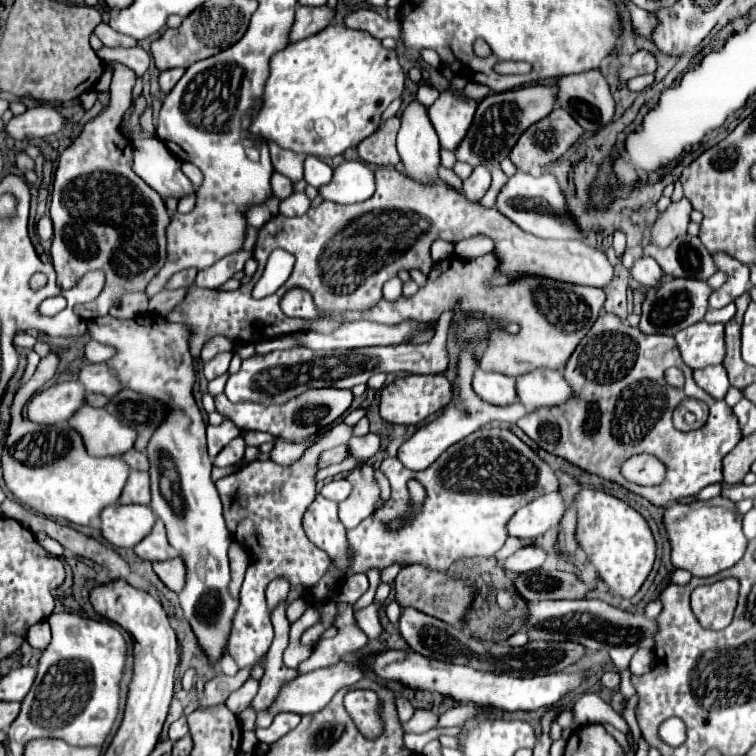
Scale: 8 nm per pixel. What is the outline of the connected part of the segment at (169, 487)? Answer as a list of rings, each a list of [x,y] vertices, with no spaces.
[[[142,313],[134,319],[114,319],[110,315],[92,319],[88,321],[88,333],[94,341],[116,349],[116,355],[106,365],[116,371],[124,387],[140,391],[140,395],[152,395],[170,407],[168,419],[152,433],[146,447],[152,489],[150,507],[164,521],[168,541],[180,551],[188,569],[186,587],[180,591],[184,615],[200,647],[212,661],[218,661],[228,643],[238,601],[228,595],[228,547],[232,537],[222,517],[220,495],[210,477],[212,459],[206,449],[206,423],[192,395],[194,367],[188,349],[188,331],[156,313]]]

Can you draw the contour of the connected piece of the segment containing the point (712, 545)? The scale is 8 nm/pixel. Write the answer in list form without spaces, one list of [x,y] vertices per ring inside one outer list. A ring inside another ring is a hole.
[[[716,497],[708,501],[694,501],[690,505],[674,503],[664,511],[664,529],[670,541],[670,561],[678,569],[686,569],[696,577],[710,577],[740,561],[746,551],[746,537],[742,533],[742,517],[736,515],[734,503]]]

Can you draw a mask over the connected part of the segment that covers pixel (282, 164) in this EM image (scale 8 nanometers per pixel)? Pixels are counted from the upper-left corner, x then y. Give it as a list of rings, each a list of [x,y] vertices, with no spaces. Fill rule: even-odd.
[[[270,143],[270,155],[272,155],[274,169],[278,173],[290,177],[292,181],[302,179],[302,163],[304,163],[306,155],[296,155],[294,151],[284,151],[282,147],[276,147],[276,143]]]

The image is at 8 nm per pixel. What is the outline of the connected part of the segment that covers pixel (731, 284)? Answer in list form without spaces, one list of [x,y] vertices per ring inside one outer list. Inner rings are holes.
[[[724,251],[714,255],[714,263],[716,263],[718,271],[728,275],[724,285],[710,295],[710,309],[720,309],[720,307],[728,305],[730,301],[734,301],[736,297],[740,297],[750,287],[750,283],[748,283],[750,269],[748,269],[748,265],[740,263],[738,259],[724,255]]]

